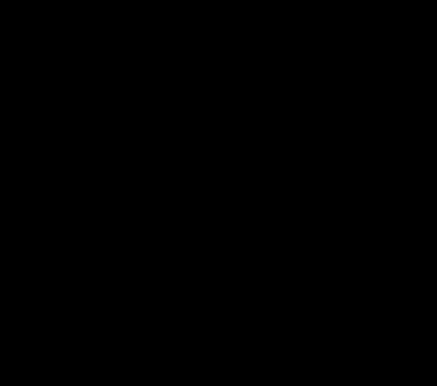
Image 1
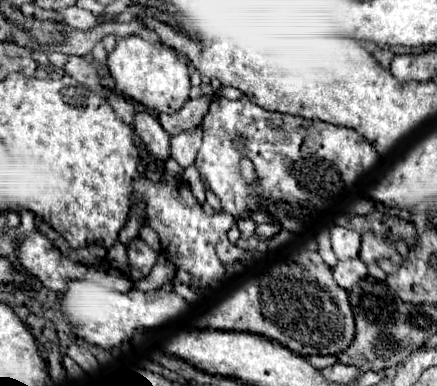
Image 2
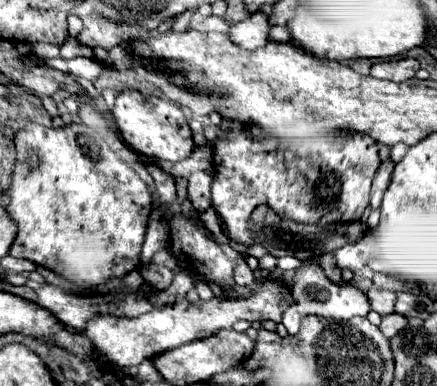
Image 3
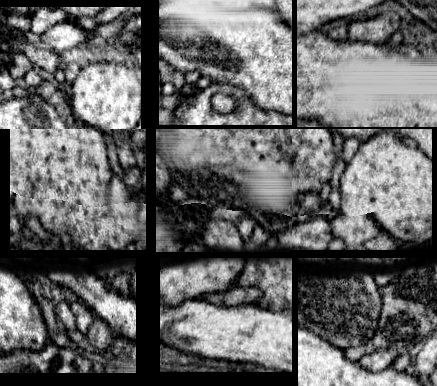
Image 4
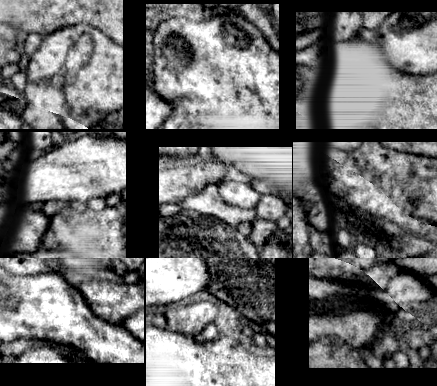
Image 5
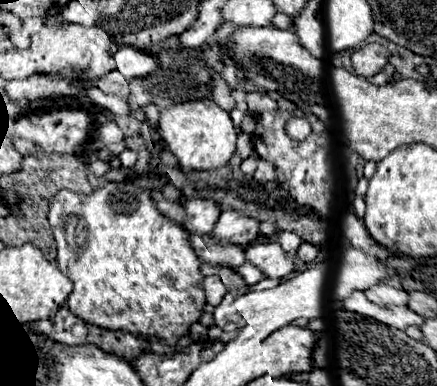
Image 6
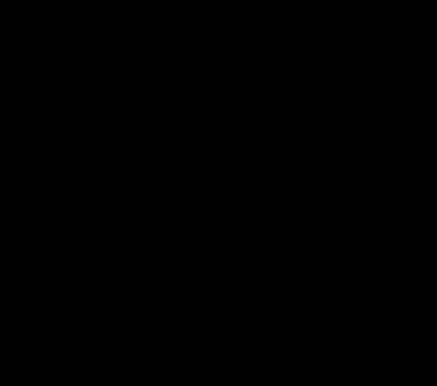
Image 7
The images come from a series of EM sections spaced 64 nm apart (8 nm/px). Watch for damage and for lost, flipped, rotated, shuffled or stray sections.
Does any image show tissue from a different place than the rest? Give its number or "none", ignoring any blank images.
none

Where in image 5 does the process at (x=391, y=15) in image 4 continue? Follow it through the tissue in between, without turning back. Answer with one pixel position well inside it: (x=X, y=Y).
(x=190, y=320)

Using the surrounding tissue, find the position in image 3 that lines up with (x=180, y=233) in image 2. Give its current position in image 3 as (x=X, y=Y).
(x=196, y=259)

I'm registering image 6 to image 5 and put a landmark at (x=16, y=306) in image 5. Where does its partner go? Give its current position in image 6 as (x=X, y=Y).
(x=49, y=374)

